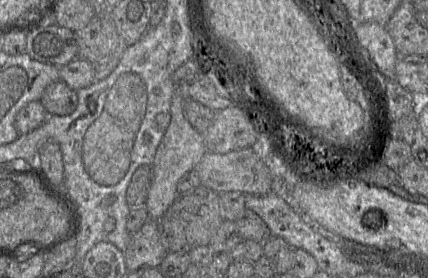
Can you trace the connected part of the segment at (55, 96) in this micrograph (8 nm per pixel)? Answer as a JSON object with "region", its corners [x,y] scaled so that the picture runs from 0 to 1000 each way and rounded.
{"region":[[[145,288],[114,302],[91,360],[114,414],[154,417],[173,403],[182,374],[178,324]]]}

